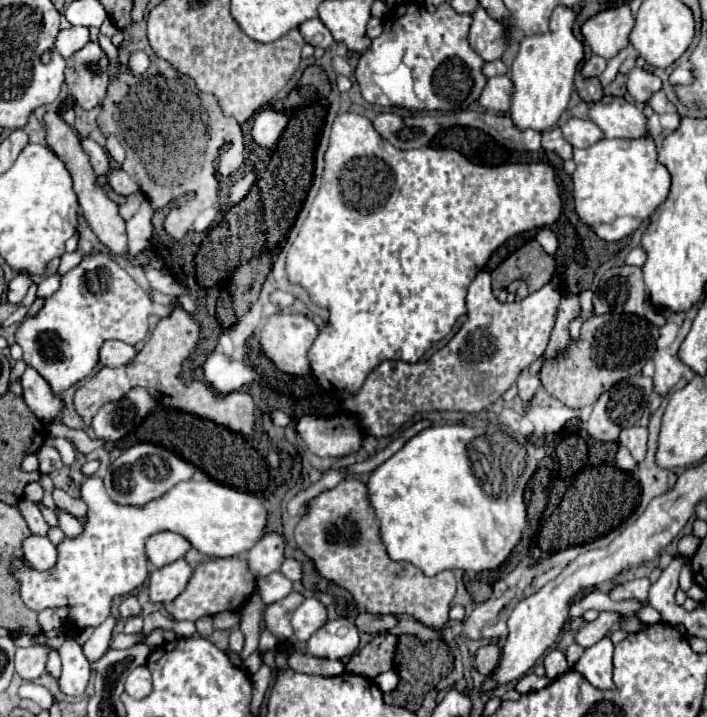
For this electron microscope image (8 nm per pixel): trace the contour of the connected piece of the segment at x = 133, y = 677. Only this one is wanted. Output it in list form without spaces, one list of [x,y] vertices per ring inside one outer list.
[[[146,665],[138,666],[127,674],[125,692],[133,698],[145,698],[152,692],[152,677]]]

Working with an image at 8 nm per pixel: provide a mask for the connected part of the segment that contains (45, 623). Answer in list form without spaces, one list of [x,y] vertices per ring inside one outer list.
[[[61,606],[61,608],[47,608],[39,614],[39,624],[43,628],[43,632],[49,632],[53,628],[61,628],[65,624],[69,616],[69,606]]]

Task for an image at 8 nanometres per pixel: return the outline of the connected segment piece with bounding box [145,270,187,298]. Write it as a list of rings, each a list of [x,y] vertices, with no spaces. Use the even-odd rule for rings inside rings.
[[[145,270],[145,276],[147,276],[151,288],[161,292],[161,294],[167,294],[171,298],[187,294],[185,286],[181,286],[173,276],[163,276],[159,270]]]

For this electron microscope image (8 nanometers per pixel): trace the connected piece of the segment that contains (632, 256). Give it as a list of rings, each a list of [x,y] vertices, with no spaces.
[[[637,246],[637,248],[633,248],[633,250],[627,254],[625,264],[631,264],[631,266],[643,266],[645,260],[647,260],[647,252],[645,252],[641,246]]]

